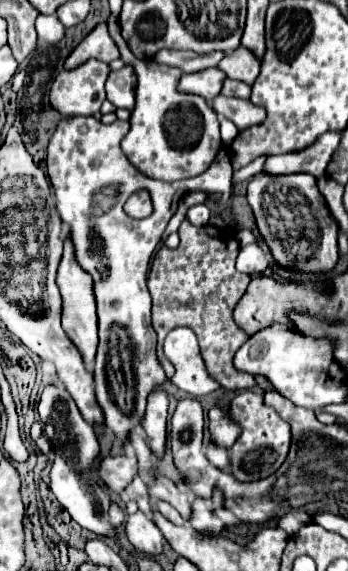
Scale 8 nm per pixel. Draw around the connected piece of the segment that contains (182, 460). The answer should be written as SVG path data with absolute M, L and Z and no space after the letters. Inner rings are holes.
M184 398L178 402L176 412L172 416L172 454L174 454L174 464L176 468L186 476L186 484L194 490L196 496L210 500L210 494L214 486L222 488L222 482L234 482L234 478L218 468L214 468L208 458L202 452L202 428L204 426L204 416L202 416L202 406L194 398Z

